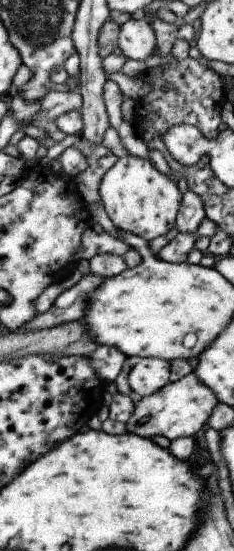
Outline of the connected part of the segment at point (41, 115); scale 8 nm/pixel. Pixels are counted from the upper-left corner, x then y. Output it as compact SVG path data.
M49 91L39 103L40 111L37 116L29 124L41 128L49 137L49 141L62 141L67 135L53 128L55 126L55 120L63 113L79 111L82 107L83 97L80 92Z

